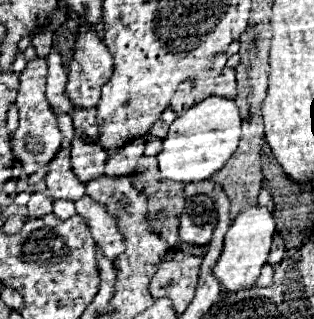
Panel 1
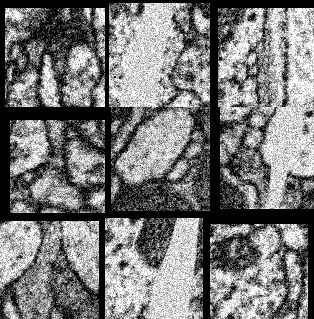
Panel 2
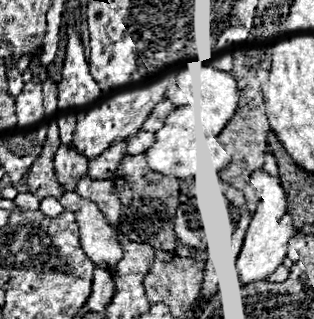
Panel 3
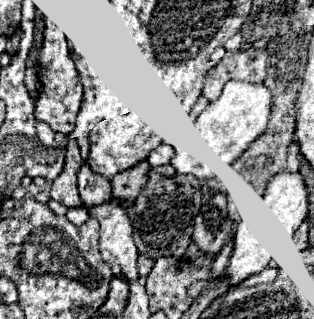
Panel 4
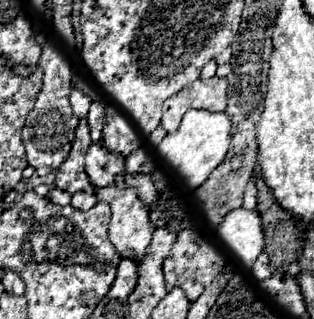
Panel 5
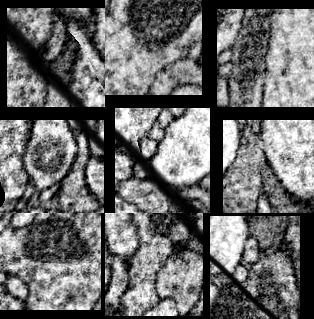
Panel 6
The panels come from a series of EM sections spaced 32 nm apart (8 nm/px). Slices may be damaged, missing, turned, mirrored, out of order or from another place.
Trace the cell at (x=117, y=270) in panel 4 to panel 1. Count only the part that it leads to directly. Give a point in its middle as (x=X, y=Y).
(x=102, y=227)

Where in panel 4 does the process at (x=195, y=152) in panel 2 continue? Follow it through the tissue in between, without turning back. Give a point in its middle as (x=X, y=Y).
(x=301, y=241)

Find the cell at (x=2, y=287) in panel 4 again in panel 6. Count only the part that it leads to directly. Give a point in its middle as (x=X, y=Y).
(x=17, y=288)

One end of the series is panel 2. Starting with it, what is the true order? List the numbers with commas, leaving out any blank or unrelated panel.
2, 1, 6, 3, 5, 4

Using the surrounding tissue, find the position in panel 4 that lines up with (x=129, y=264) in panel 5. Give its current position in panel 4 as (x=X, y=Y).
(x=118, y=279)

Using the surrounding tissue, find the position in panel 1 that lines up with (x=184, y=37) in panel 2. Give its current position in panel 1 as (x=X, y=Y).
(x=168, y=244)

